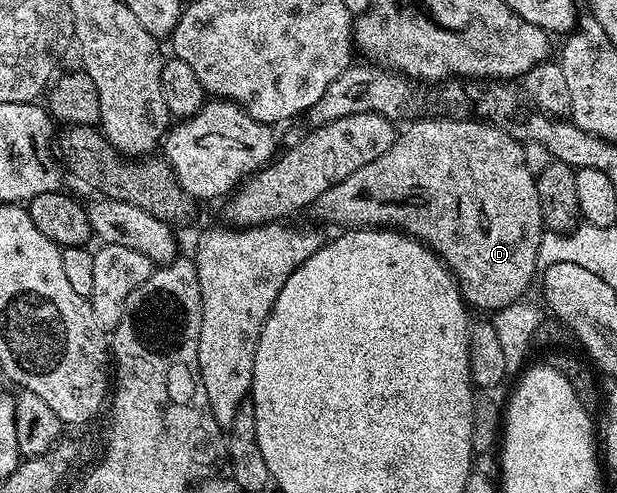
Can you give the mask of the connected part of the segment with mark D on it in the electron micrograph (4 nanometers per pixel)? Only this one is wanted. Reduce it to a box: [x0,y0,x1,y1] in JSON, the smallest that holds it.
[311,118,544,314]

